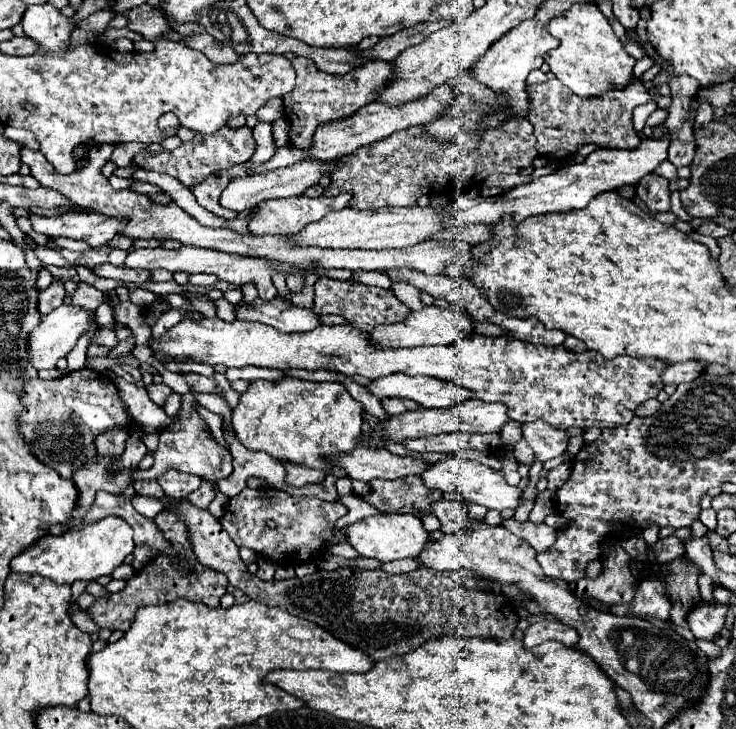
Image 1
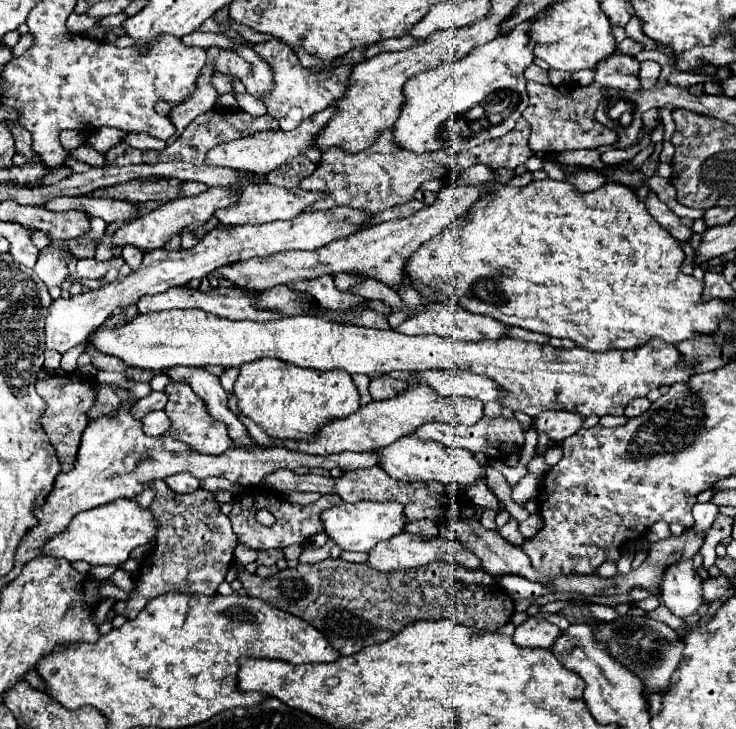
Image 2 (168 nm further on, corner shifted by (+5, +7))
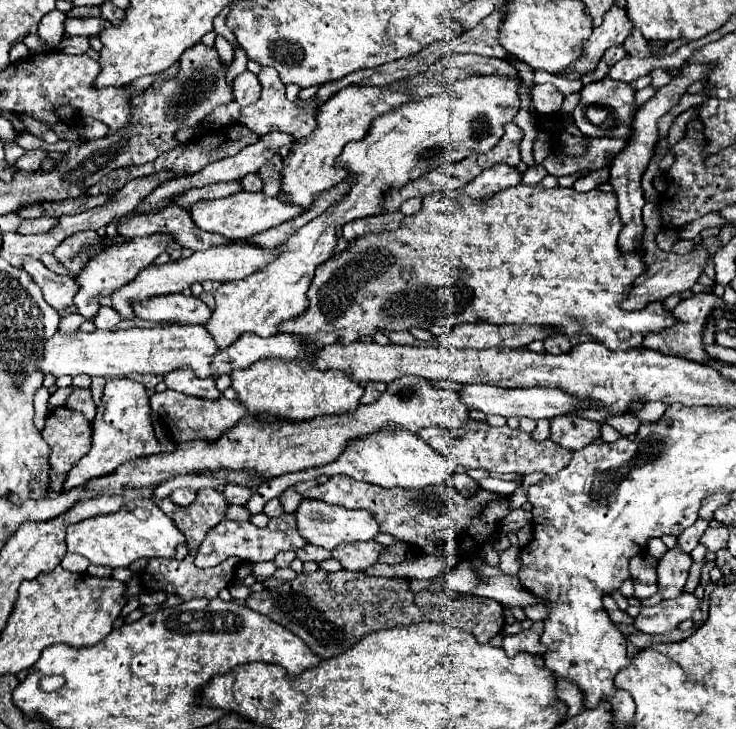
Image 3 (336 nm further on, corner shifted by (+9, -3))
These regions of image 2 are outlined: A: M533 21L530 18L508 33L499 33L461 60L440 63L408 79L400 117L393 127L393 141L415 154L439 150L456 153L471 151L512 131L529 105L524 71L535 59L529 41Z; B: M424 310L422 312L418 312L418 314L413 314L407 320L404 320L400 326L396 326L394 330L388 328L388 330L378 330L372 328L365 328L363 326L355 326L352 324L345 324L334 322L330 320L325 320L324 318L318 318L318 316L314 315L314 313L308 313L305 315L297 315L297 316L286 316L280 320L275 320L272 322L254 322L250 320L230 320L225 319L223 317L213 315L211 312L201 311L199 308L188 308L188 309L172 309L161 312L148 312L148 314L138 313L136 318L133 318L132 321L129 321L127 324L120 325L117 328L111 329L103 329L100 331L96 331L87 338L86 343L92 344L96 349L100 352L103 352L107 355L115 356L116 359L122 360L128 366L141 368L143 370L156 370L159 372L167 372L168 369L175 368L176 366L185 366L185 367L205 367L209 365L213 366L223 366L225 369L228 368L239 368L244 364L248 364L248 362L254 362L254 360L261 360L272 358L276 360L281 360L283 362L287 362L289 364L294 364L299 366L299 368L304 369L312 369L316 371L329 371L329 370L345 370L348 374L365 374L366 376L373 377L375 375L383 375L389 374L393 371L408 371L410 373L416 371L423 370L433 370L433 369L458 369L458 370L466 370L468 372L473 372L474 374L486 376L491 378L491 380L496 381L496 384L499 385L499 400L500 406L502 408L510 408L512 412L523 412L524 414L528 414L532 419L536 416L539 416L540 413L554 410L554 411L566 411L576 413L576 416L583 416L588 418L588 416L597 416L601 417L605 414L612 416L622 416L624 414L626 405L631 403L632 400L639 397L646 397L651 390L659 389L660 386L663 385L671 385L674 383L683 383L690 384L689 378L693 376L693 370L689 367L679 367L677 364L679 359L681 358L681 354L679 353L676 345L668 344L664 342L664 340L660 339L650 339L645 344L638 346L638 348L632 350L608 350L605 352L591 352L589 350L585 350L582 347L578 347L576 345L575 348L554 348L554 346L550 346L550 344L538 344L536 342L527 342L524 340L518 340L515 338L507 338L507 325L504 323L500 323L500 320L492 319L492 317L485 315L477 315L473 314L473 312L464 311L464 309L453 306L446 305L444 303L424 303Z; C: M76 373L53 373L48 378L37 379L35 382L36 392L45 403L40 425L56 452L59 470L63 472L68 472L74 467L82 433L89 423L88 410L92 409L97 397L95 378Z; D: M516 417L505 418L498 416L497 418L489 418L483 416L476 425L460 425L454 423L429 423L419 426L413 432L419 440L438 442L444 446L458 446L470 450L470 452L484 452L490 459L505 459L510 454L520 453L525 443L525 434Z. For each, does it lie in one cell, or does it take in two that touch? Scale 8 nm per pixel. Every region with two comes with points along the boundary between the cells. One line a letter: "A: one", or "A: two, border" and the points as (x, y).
A: one
B: two, border (394, 330), (408, 335), (435, 334), (465, 340), (506, 337)
C: one
D: one

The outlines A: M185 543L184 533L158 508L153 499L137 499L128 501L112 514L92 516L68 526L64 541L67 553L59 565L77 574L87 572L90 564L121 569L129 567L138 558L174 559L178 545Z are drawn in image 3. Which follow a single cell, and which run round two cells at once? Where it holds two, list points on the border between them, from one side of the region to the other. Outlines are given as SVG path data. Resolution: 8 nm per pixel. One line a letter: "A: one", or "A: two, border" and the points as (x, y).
A: two, border (67, 551), (77, 552), (91, 563)

